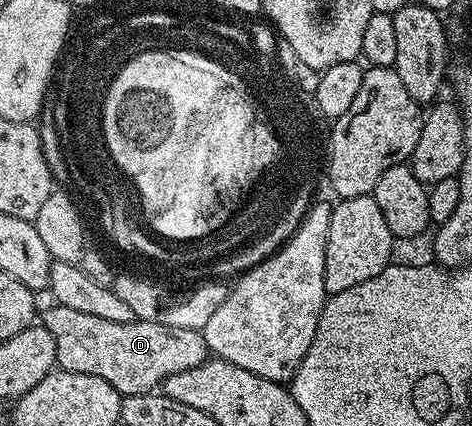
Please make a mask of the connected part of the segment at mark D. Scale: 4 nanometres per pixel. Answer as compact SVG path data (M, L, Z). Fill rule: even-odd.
M58 303L52 306L44 313L42 310L41 324L53 335L53 344L57 346L56 366L74 373L97 375L120 395L158 390L169 375L189 371L208 360L209 350L198 329L165 327L165 323L137 320L113 323L113 319L81 315L81 311L73 311L73 307Z

